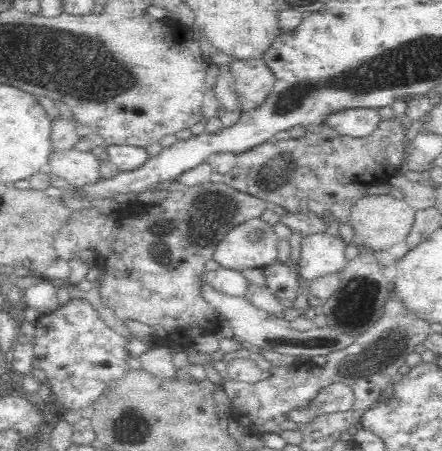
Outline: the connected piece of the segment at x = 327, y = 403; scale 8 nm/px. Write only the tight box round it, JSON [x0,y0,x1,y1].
[293,383,353,423]

